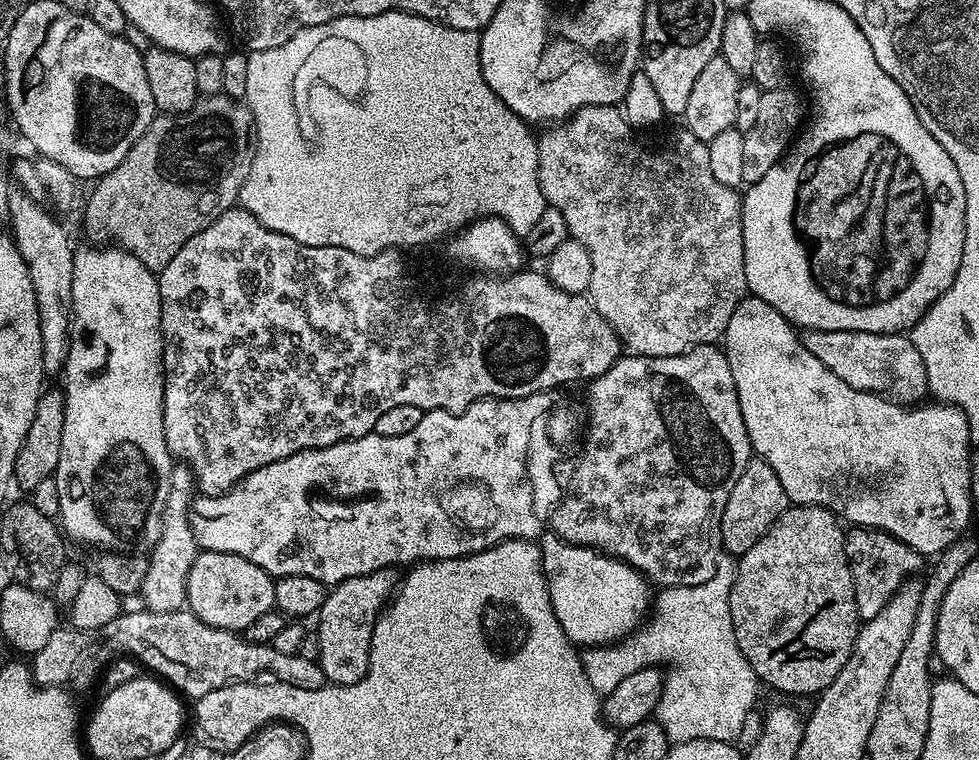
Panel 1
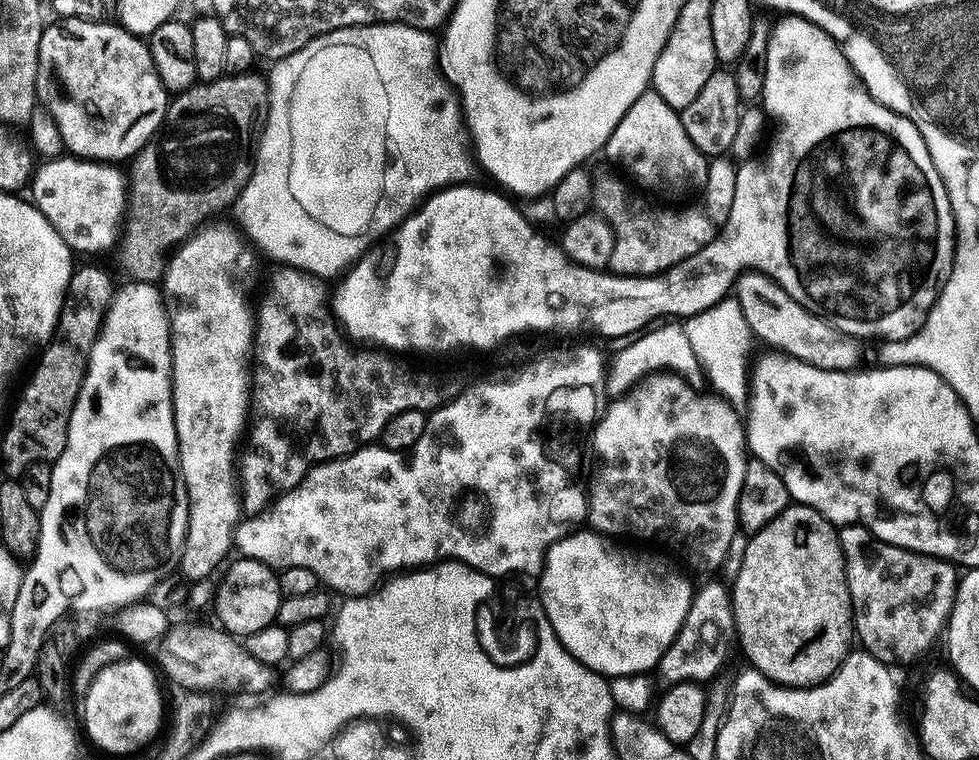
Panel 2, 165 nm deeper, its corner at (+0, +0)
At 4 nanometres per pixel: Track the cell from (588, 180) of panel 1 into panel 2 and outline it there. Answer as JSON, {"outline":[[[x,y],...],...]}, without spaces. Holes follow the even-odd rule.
{"outline":[[[596,176],[591,190],[595,211],[603,216],[614,232],[614,254],[610,265],[613,273],[638,277],[661,275],[667,268],[672,268],[678,262],[698,254],[698,250],[707,247],[714,238],[712,219],[704,212],[703,207],[659,208],[658,205],[651,204],[646,197],[636,196],[635,190],[627,188],[616,176]]]}

